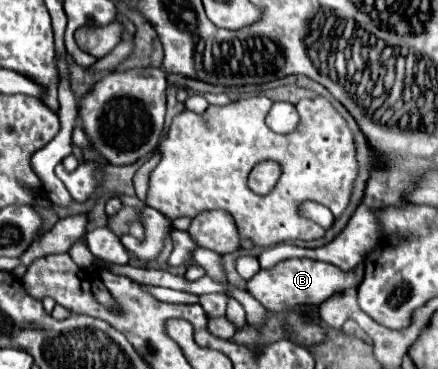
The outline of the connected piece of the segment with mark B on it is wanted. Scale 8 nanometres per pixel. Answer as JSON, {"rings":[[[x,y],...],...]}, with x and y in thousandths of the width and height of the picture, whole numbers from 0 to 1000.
{"rings":[[[662,699],[626,726],[594,732],[566,759],[566,791],[612,840],[621,846],[648,846],[662,829],[676,824],[735,824],[749,802],[763,791],[776,791],[785,780],[813,780],[817,753],[808,732],[776,732],[763,715],[749,710],[721,710],[721,705],[699,705],[699,699]]]}

